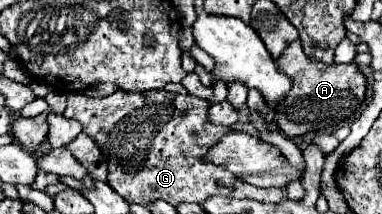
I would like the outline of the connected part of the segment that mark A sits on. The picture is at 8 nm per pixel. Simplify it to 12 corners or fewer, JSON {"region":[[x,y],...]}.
{"region":[[294,40],[276,60],[292,78],[282,134],[326,134],[366,102],[356,64],[322,64]]}

